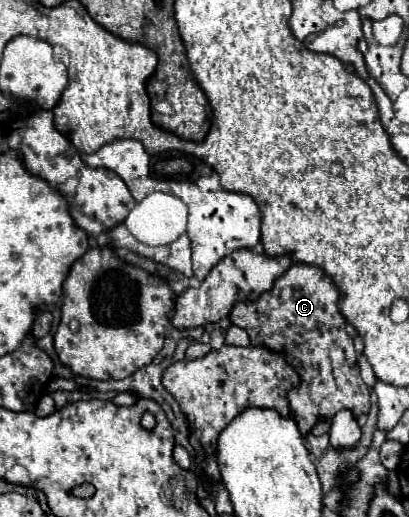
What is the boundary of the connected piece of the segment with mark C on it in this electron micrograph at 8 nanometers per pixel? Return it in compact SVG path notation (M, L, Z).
M293 263L271 291L251 303L237 303L229 315L233 325L249 333L251 345L281 349L299 373L301 385L287 393L287 401L301 435L309 435L317 421L331 421L343 409L349 409L355 417L369 413L371 389L359 377L353 337L337 303L339 289L321 267Z

